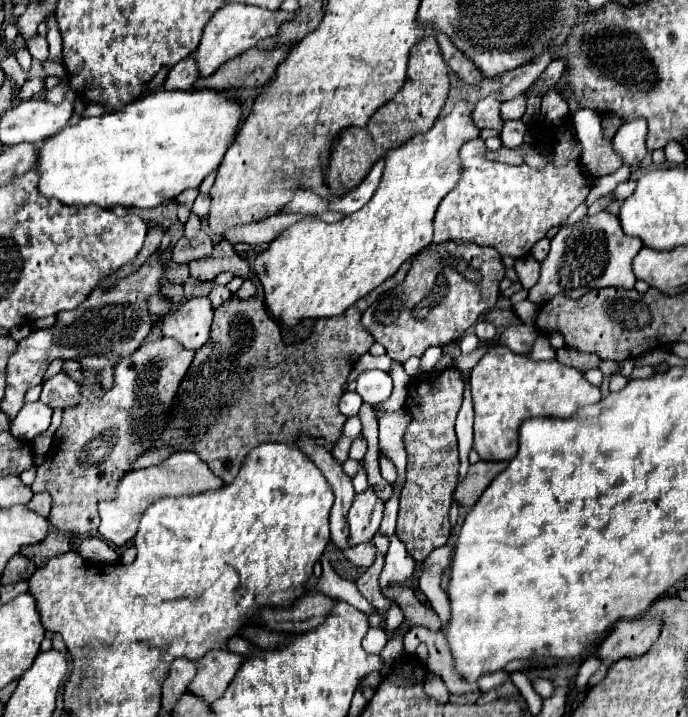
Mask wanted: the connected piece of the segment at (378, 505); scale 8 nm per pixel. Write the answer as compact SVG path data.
M368 488L364 494L358 494L348 512L348 526L350 526L348 544L356 546L362 542L372 542L374 534L378 532L382 512L384 504L378 500L372 488Z

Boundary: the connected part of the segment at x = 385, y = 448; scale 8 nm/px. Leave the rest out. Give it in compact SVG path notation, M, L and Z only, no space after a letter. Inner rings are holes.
M404 410L380 416L380 452L392 460L398 478L406 478L406 450L404 450L404 430L408 424L408 414Z

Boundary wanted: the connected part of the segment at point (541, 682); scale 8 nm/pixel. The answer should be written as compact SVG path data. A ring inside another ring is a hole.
M536 678L532 684L534 684L534 690L536 690L544 700L554 694L554 684L550 684L550 680L546 680L546 678Z

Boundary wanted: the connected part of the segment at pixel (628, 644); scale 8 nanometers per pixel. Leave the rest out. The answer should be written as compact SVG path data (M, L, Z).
M644 618L622 620L600 644L596 658L600 658L602 664L608 666L612 666L622 658L638 658L646 654L648 648L658 640L660 636L658 628L660 628L658 620L644 620Z

